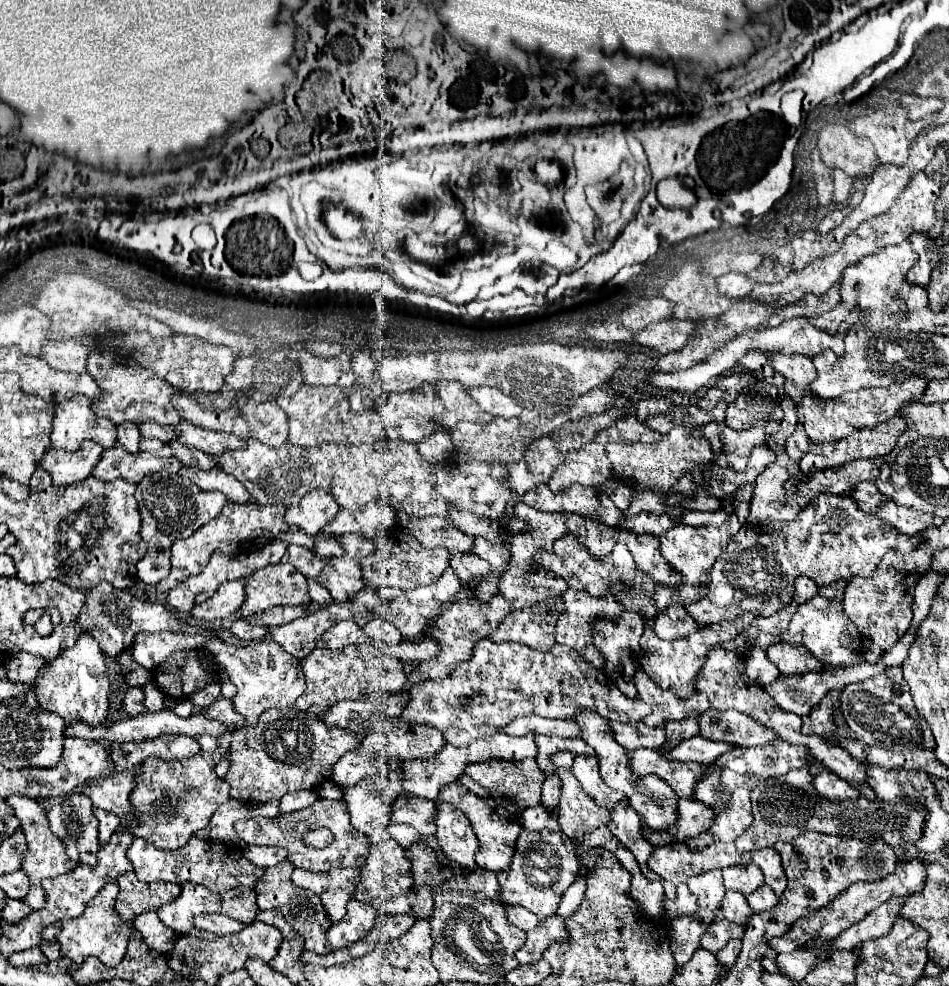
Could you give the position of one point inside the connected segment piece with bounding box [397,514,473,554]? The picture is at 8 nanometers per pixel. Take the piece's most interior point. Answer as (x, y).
(432, 532)

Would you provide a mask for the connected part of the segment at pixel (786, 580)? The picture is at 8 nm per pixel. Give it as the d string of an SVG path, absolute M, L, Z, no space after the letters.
M827 492L813 502L793 522L741 526L711 570L709 594L685 606L697 626L733 620L743 612L771 616L791 602L793 582L801 574L819 586L851 576L867 578L889 550L909 554L921 542L919 536L899 534L877 516L865 514L849 496L831 496Z

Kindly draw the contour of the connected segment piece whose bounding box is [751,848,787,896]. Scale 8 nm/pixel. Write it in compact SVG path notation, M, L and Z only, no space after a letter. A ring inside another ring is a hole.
M763 848L759 852L753 852L751 860L755 860L761 866L763 874L765 874L765 882L775 890L777 896L781 896L787 886L787 876L783 872L779 852L775 848Z

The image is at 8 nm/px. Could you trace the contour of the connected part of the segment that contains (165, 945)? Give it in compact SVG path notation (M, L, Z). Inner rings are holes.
M155 910L151 912L143 912L139 918L135 918L133 926L143 934L143 940L147 942L147 946L151 946L153 950L165 954L175 946L175 932L171 932L171 928L167 928Z

